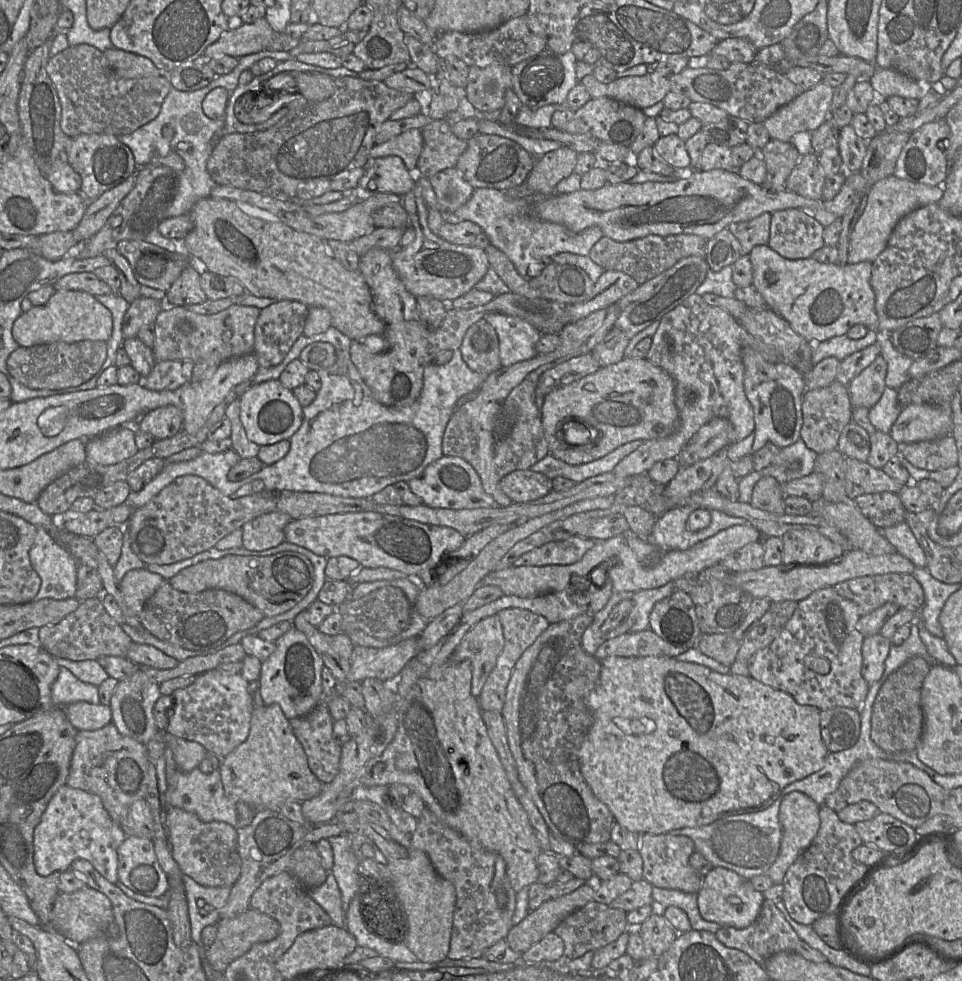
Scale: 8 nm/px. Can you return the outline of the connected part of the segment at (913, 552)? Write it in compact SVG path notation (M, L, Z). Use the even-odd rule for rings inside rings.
M905 521L886 527L881 531L896 548L896 551L909 559L915 567L926 568L927 560L925 553Z

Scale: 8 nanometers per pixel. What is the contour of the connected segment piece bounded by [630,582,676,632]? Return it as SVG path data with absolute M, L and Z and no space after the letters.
M669 582L658 588L640 590L631 594L635 608L635 622L630 632L640 632L650 629L649 617L653 607L657 602L669 597L675 591L675 583Z

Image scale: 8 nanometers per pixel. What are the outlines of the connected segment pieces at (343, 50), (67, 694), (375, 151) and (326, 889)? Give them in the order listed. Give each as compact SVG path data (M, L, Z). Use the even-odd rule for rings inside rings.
M368 29L343 32L329 40L302 41L297 47L289 51L289 54L296 58L302 53L329 52L340 58L352 54L355 46L364 39Z
M59 667L59 675L51 688L54 707L65 707L76 702L100 704L98 687L82 682L68 669Z
M413 128L382 144L374 145L370 151L370 158L398 156L403 160L406 168L415 174L422 146L422 130Z
M328 873L327 879L321 886L307 891L329 915L332 925L339 928L346 927L346 914L342 908L341 892L334 875Z

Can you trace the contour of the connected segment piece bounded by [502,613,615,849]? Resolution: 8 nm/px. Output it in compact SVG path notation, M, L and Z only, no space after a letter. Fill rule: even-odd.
M590 613L550 624L517 661L509 680L502 710L509 748L515 760L520 781L540 812L551 834L576 849L583 844L610 840L615 819L608 807L592 792L579 764L578 751L589 731L593 717L587 706L590 692L597 686L601 664L582 648L582 635L592 623Z

